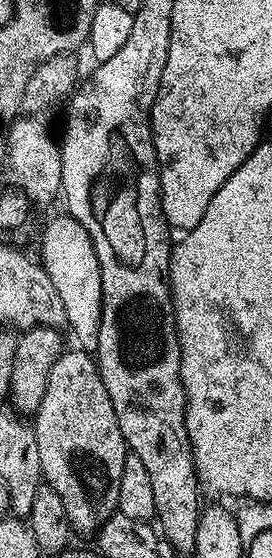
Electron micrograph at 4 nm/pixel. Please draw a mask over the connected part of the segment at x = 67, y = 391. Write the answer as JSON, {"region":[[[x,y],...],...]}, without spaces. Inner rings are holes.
{"region":[[[68,348],[58,356],[58,360],[54,360],[54,368],[50,368],[50,377],[46,380],[46,396],[42,396],[42,404],[34,415],[34,429],[38,440],[38,464],[40,465],[41,479],[55,492],[56,499],[62,504],[62,508],[68,517],[69,527],[75,533],[77,530],[80,534],[95,535],[100,527],[106,524],[106,520],[110,520],[113,514],[117,513],[118,484],[122,480],[122,464],[130,451],[124,442],[122,432],[118,428],[118,420],[114,416],[114,404],[110,404],[110,392],[106,392],[106,384],[102,384],[100,369],[96,367],[96,359],[91,353],[79,348]]]}

